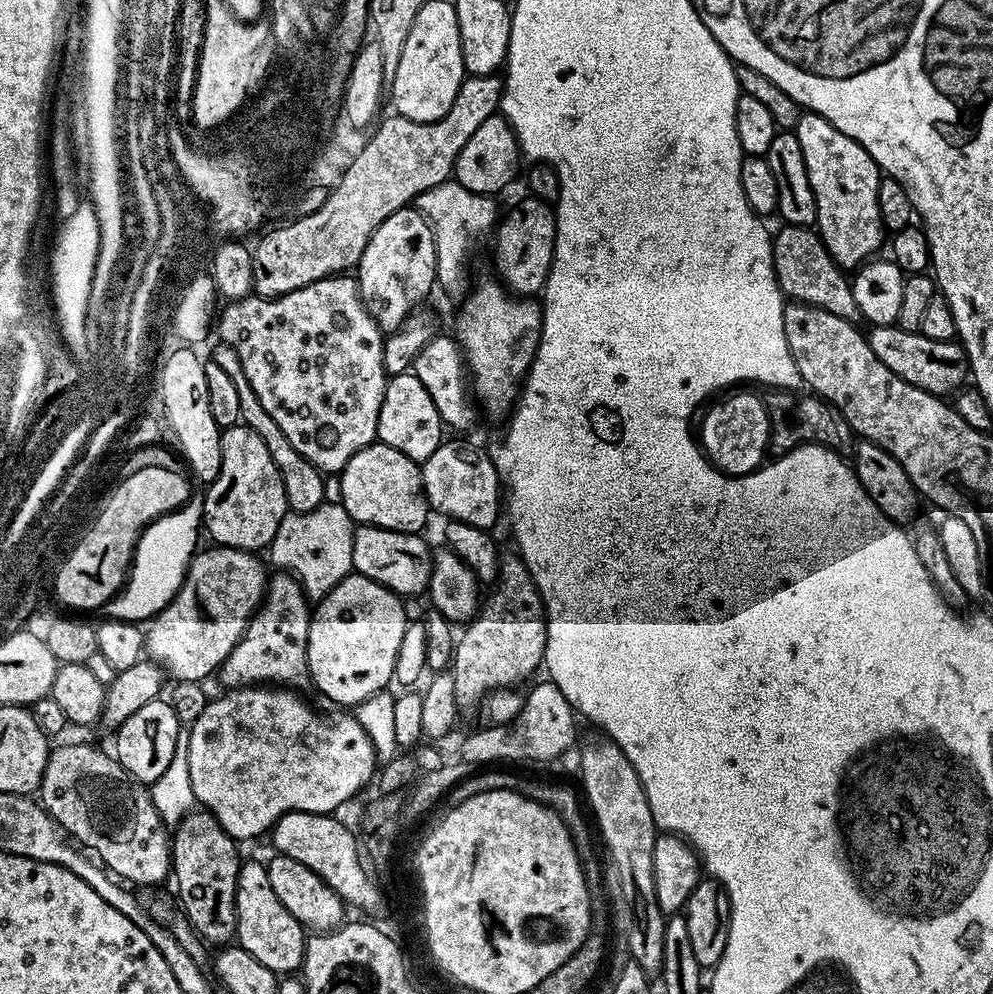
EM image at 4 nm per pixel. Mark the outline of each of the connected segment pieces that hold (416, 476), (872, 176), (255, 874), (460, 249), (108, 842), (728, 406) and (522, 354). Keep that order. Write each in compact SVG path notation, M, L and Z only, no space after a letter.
M379 442L368 444L338 474L340 480L339 503L342 504L352 521L357 525L382 527L390 531L423 533L428 520L430 505L424 493L420 473L421 465L406 458L394 446Z
M805 111L794 131L798 146L802 146L802 158L814 190L815 231L820 233L821 242L839 268L855 270L873 254L879 253L876 251L880 243L886 240L886 229L878 210L880 167L861 144L842 134L842 130L816 112Z
M252 860L241 863L236 883L236 934L239 947L245 948L262 966L277 974L292 974L304 963L306 929L304 925L278 902L274 886L270 886L270 874L263 863Z
M455 178L443 180L438 186L430 186L414 201L414 207L420 211L434 234L436 247L436 279L439 287L444 287L448 296L453 296L456 302L463 301L469 291L468 284L468 255L476 248L476 243L484 235L493 231L498 220L496 204L492 196L483 196L477 192L466 190Z
M64 744L61 748L53 747L48 764L44 767L44 777L40 780L38 800L77 845L96 851L95 859L113 877L129 885L160 884L164 879L169 879L172 867L169 829L155 809L151 791L139 780L135 780L120 765L115 755L108 753L107 756L102 749L91 748L88 744Z
M756 392L750 398L738 394L722 394L718 398L712 398L706 394L704 404L712 404L714 412L708 416L706 426L704 426L704 440L694 446L698 454L704 456L705 466L716 466L716 470L734 470L734 460L732 460L732 448L740 448L740 460L749 469L755 470L765 463L763 456L764 448L769 447L768 437L758 435L759 428L768 428L770 418L766 418L767 402L763 395Z
M493 280L477 288L475 285L467 293L466 299L459 305L460 321L456 324L454 336L464 354L470 373L470 388L479 407L484 407L492 416L503 417L515 405L522 381L536 357L536 348L540 345L542 308L535 299L517 298L503 283Z

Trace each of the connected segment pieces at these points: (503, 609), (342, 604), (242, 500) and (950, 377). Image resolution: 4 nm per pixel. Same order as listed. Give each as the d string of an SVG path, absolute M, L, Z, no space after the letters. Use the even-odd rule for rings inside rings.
M512 554L499 561L498 575L494 581L496 593L487 597L486 607L467 625L464 633L459 633L454 644L450 671L454 678L454 694L456 695L457 709L474 709L481 703L493 689L511 689L520 686L527 676L532 676L544 663L544 651L546 650L546 638L548 637L548 621L545 616L544 599L536 588L534 578L530 570L524 565L519 555Z
M357 574L342 577L318 600L308 622L308 675L311 683L316 683L317 690L336 703L333 705L358 705L393 683L398 646L402 646L402 634L410 622L410 616L404 613L404 604L405 601L386 586Z
M243 422L221 431L218 478L207 485L203 497L203 527L217 545L226 548L267 549L283 516L290 511L278 466L274 466L266 442Z
M876 326L871 331L867 333L868 345L874 350L878 362L894 370L898 378L934 396L947 397L947 392L955 393L969 379L968 355L956 340L926 338L920 331L907 332L898 326Z

